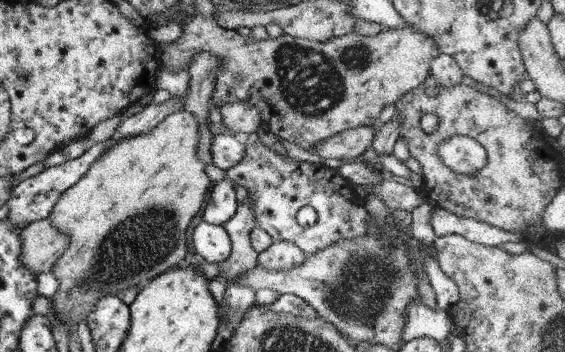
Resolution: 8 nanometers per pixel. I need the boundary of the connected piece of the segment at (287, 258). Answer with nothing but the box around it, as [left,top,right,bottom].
[256,242,304,272]

